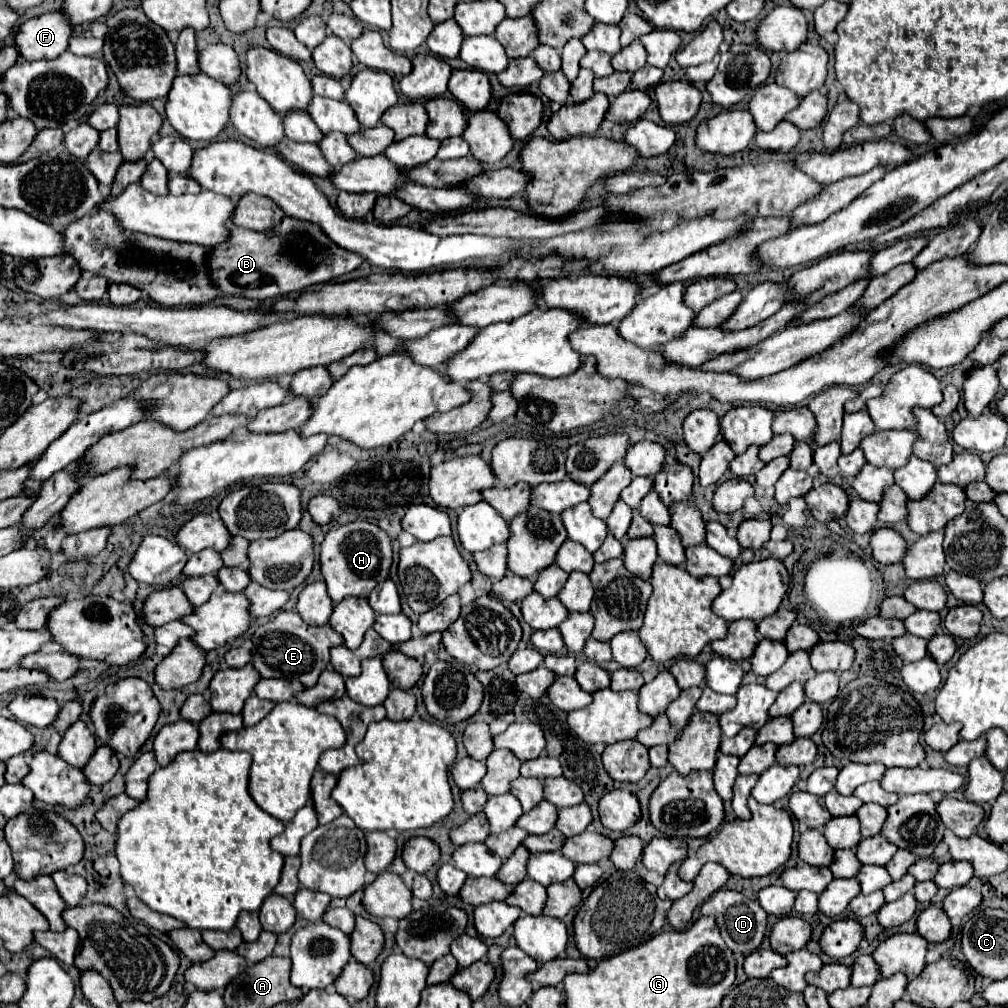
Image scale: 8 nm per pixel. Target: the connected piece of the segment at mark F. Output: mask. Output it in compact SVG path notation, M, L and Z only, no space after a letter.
M56 11L24 21L14 41L18 53L26 61L56 59L60 53L68 49L70 35L72 35L72 25L64 19L60 11Z

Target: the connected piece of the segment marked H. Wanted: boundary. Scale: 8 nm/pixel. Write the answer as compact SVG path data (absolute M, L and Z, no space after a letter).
M354 521L334 527L326 533L320 545L320 573L328 585L330 599L342 601L348 595L368 597L378 581L388 577L392 565L390 537L370 521Z

